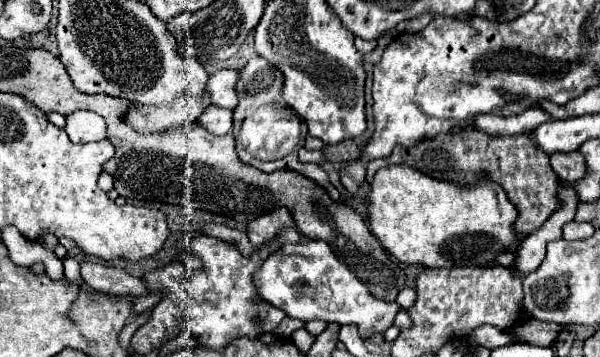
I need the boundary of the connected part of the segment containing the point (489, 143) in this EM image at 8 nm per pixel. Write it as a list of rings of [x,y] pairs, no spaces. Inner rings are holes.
[[[473,125],[449,133],[439,133],[435,139],[423,139],[413,147],[397,145],[389,157],[375,159],[371,161],[371,165],[367,165],[367,181],[373,179],[377,169],[393,163],[415,165],[415,169],[429,173],[433,179],[449,181],[455,185],[477,183],[481,177],[485,177],[501,185],[509,199],[515,203],[519,215],[513,223],[513,229],[515,235],[521,239],[539,229],[561,207],[561,201],[557,197],[559,179],[549,165],[549,155],[533,145],[533,131],[535,129],[529,129],[513,137],[491,137]]]

